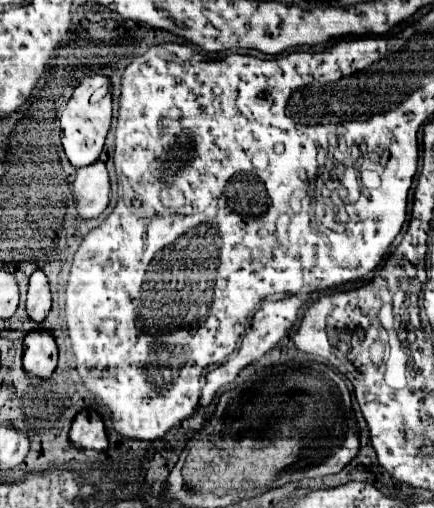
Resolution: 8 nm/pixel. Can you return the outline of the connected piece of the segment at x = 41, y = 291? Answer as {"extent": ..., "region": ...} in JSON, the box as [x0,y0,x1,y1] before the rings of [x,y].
{"extent":[27,270,51,322],"region":[[[35,270],[29,278],[29,290],[27,290],[27,314],[35,322],[43,322],[51,308],[51,292],[49,292],[49,280],[43,270]]]}

